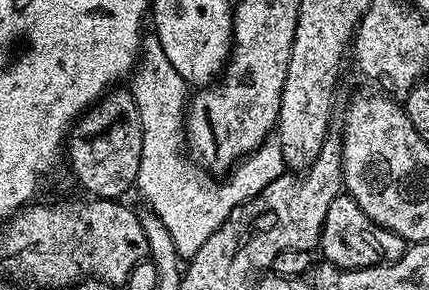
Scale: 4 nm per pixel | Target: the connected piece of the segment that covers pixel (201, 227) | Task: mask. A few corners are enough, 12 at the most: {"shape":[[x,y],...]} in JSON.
{"shape":[[154,36],[130,89],[135,187],[189,258],[240,208],[185,154],[190,87]]}

